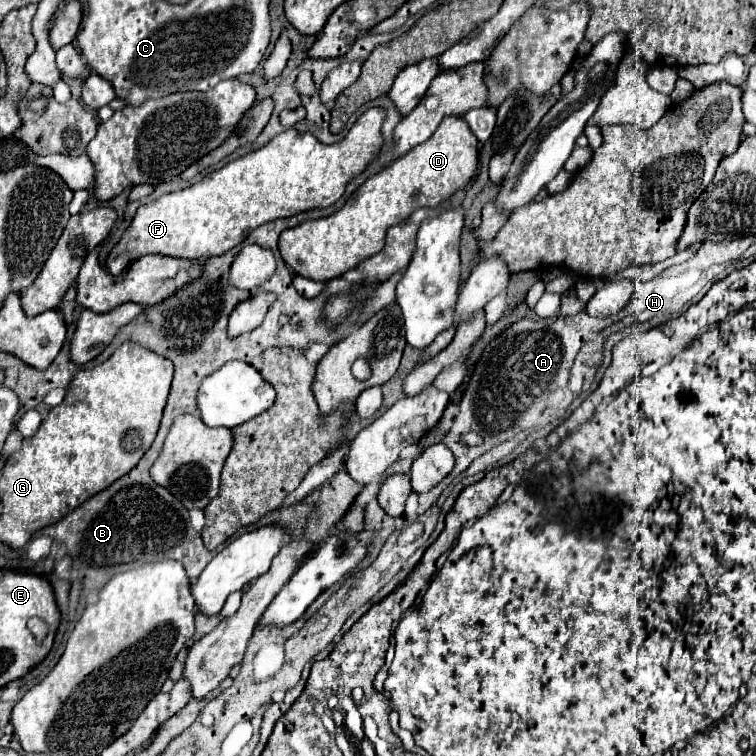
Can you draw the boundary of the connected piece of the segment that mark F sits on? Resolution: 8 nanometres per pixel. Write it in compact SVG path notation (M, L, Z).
M383 108L367 110L337 144L323 144L309 132L301 134L289 128L263 148L231 160L201 182L141 206L119 244L115 244L107 256L109 272L119 276L133 260L145 254L187 260L221 256L241 244L245 236L265 222L335 204L343 196L345 186L359 176L381 150L383 120Z

